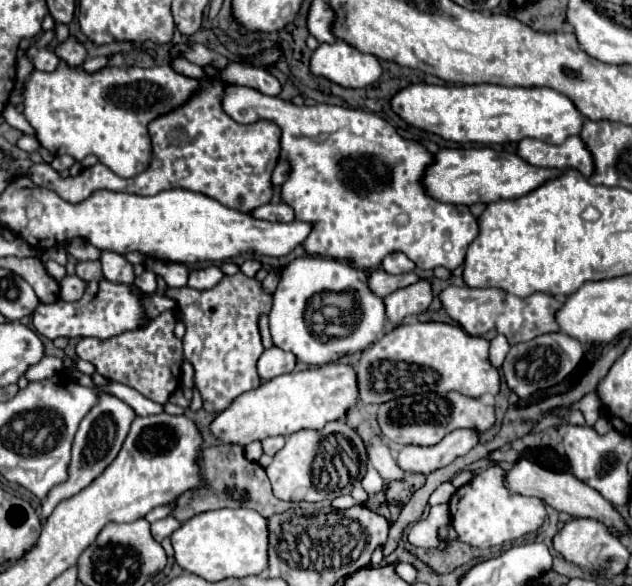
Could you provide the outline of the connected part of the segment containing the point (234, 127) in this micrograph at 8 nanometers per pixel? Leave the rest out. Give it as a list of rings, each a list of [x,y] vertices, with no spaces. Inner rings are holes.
[[[203,79],[201,85],[205,87],[205,93],[193,95],[181,109],[151,121],[149,133],[153,141],[153,161],[143,171],[143,175],[121,179],[109,171],[109,167],[89,167],[77,177],[61,179],[61,175],[51,165],[39,163],[31,165],[29,179],[35,185],[53,189],[69,203],[81,203],[101,189],[135,195],[157,195],[163,189],[181,187],[217,199],[231,209],[251,213],[253,209],[271,201],[271,173],[281,153],[281,129],[265,119],[250,125],[233,121],[221,107],[223,83],[215,79]]]

